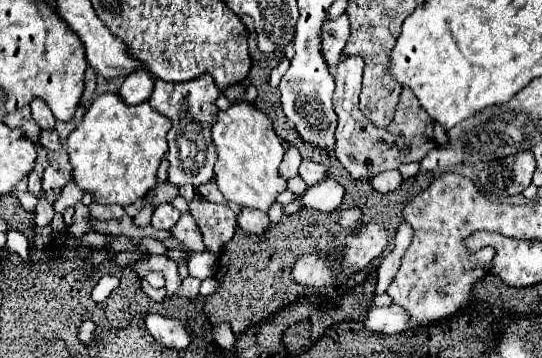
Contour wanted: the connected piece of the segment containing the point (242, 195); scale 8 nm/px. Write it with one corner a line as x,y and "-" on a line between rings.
243,102
217,114
213,126
213,144
217,148
215,182
225,200
237,206
257,208
267,212
277,196
287,188
287,180
279,176
279,164
283,160
283,144
277,138
271,120
255,106

